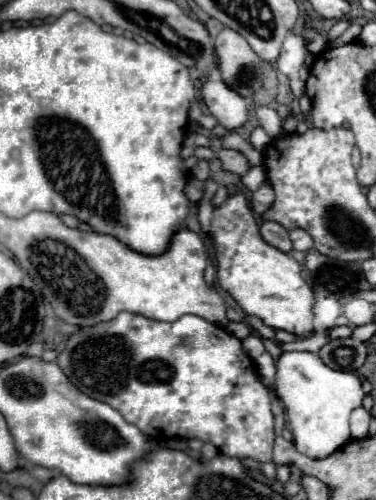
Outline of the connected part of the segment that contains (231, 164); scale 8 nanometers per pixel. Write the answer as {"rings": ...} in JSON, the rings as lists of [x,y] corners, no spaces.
{"rings":[[[220,150],[218,156],[222,160],[224,170],[230,170],[230,172],[234,172],[238,176],[244,176],[250,170],[248,158],[242,152],[238,152],[238,150]]]}

